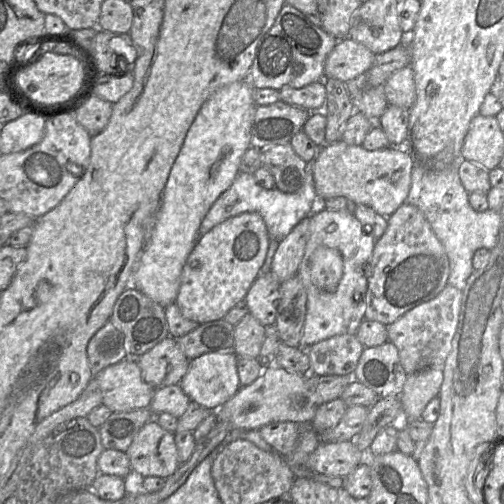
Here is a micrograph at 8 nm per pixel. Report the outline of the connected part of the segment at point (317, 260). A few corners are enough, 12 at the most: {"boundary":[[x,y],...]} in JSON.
{"boundary":[[318,249],[311,257],[311,281],[333,292],[343,275],[338,250]]}

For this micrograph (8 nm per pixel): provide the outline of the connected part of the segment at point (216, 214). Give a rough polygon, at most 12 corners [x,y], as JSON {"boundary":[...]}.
{"boundary":[[314,159],[297,192],[265,189],[238,173],[203,218],[198,236],[228,218],[255,212],[281,241],[319,198]]}

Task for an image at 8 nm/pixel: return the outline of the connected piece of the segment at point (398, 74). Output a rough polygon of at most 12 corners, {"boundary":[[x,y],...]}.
{"boundary":[[410,65],[385,82],[389,104],[410,109],[416,99]]}

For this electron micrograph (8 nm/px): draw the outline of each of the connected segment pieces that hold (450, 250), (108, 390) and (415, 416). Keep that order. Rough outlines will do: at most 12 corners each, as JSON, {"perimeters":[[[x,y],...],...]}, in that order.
{"perimeters":[[[415,159],[406,203],[423,212],[463,290],[480,248],[496,245],[501,217],[478,212],[457,161]],[[136,358],[94,375],[112,413],[149,408],[155,390]],[[442,367],[408,375],[399,396],[401,420],[421,419],[438,397]]]}

